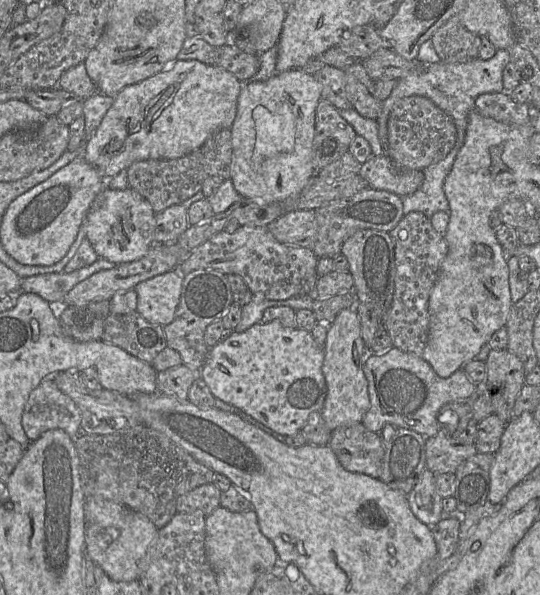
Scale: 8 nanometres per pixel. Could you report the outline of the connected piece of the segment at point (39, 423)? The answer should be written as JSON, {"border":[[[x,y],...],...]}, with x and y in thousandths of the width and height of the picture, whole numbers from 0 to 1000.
{"border":[[[85,634],[54,664],[41,718],[56,741],[89,723],[115,721],[139,743],[150,726],[150,692],[137,674],[109,655],[100,634]]]}

